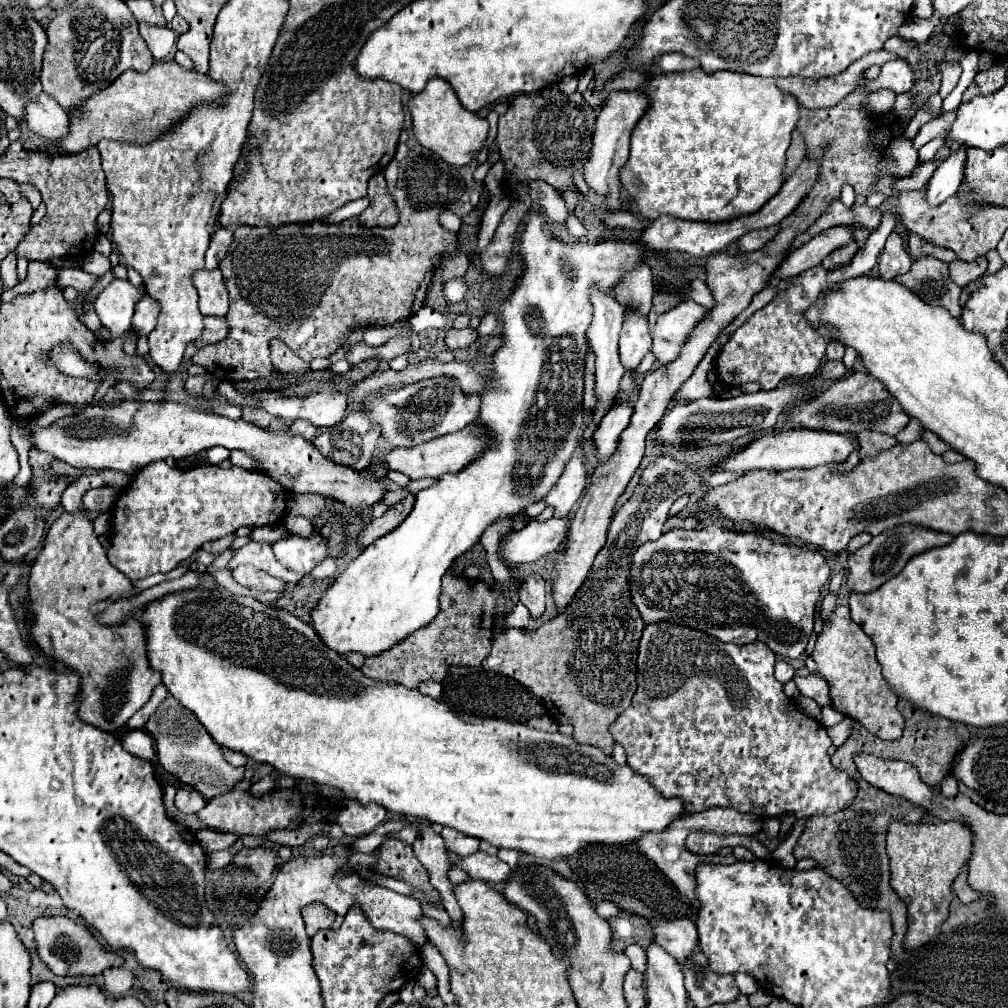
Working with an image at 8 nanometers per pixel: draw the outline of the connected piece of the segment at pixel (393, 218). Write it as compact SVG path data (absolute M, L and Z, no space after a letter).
M379 172L369 180L369 206L359 216L359 220L367 228L371 228L371 226L381 226L381 228L389 226L391 228L397 224L397 218L399 218L397 206L387 192L383 172Z

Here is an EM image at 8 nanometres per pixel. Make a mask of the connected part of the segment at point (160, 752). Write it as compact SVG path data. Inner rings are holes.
M167 696L163 704L157 708L157 712L149 718L145 730L155 738L157 744L157 756L161 766L175 774L183 784L193 786L197 792L201 792L207 800L213 800L219 794L227 794L235 788L237 782L243 780L245 768L231 766L221 748L213 742L213 738L205 732L203 724L191 714L187 708L183 708L173 696Z

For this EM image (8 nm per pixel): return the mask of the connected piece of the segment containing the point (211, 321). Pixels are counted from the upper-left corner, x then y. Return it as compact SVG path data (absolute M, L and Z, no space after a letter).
M205 316L205 328L201 338L195 342L197 348L203 348L207 344L217 344L227 336L227 320L225 318L215 318L215 316Z

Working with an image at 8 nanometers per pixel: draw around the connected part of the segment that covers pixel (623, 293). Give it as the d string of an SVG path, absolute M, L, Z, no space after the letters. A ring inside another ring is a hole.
M641 264L639 268L627 272L613 288L613 294L625 308L635 308L647 316L651 310L651 298L655 294L649 266Z

